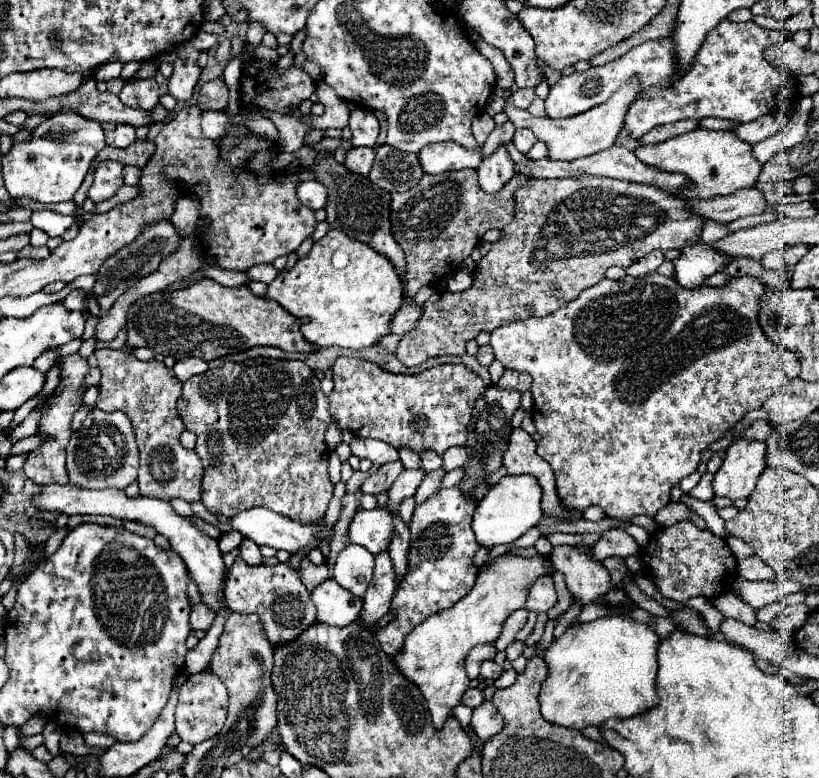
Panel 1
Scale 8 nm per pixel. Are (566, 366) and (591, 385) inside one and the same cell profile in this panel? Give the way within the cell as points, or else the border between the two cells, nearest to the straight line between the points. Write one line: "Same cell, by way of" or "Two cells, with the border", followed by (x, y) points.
Same cell, by way of (577, 378)

